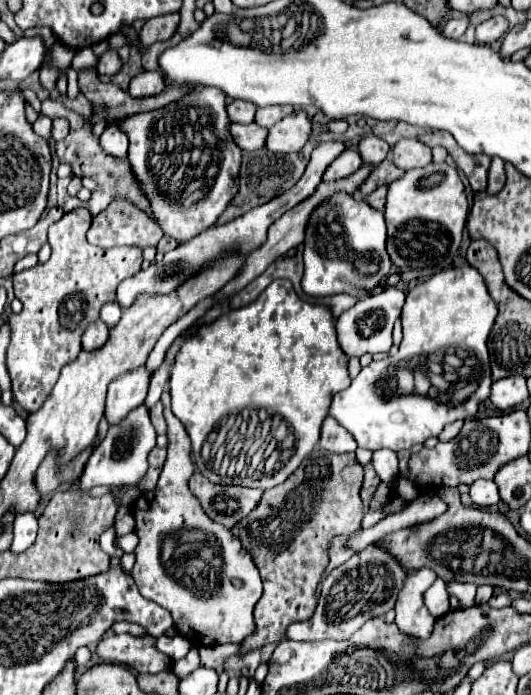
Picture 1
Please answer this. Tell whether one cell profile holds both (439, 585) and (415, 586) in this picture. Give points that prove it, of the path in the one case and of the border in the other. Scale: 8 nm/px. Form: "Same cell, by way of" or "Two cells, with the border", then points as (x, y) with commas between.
Two cells, with the border (436, 618), (424, 605), (423, 594), (439, 578)

